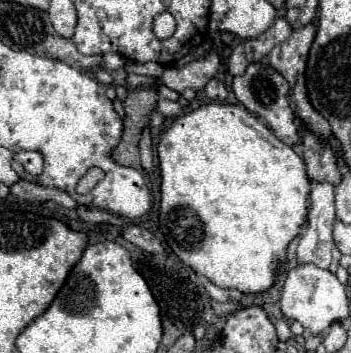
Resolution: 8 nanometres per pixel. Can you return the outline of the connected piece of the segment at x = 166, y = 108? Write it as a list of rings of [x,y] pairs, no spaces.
[[[160,98],[160,100],[158,100],[158,112],[160,112],[164,118],[168,118],[168,116],[178,116],[178,114],[182,114],[182,106],[180,106],[178,102],[170,102],[170,100]]]

